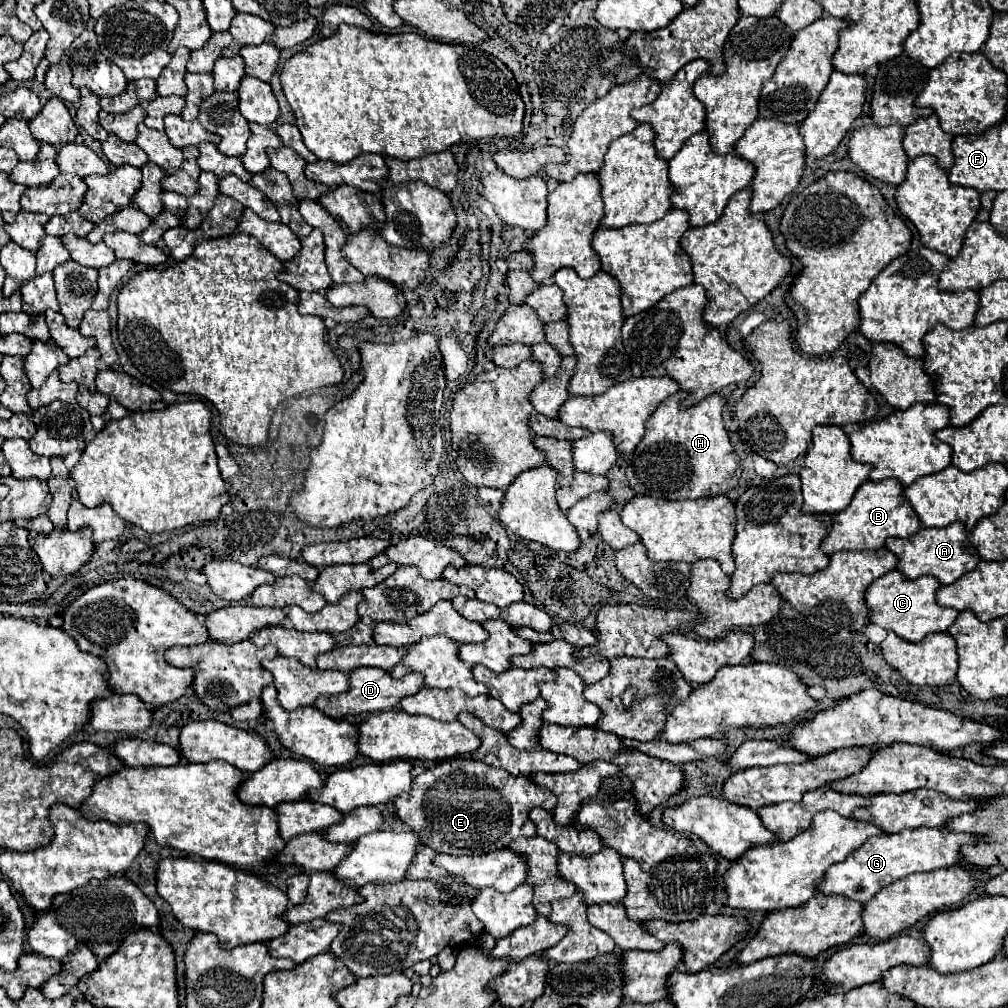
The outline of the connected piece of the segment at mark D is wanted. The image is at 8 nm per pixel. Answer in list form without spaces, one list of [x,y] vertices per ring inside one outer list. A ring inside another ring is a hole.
[[[356,668],[350,672],[350,688],[342,694],[324,694],[316,700],[316,708],[320,708],[324,714],[332,716],[332,718],[346,718],[346,716],[354,716],[354,714],[364,714],[364,712],[382,712],[382,710],[392,710],[400,704],[400,700],[404,696],[416,694],[420,692],[420,688],[424,688],[424,676],[422,674],[406,674],[402,678],[392,678],[386,670],[382,668]]]

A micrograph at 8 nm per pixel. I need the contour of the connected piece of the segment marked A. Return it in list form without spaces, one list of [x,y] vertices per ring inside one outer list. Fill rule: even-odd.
[[[954,522],[946,528],[920,528],[908,538],[888,538],[886,548],[898,556],[898,570],[906,578],[932,574],[942,584],[956,582],[966,572],[972,572],[980,562],[980,556],[976,554],[976,550],[972,550],[972,544],[968,542],[968,530],[962,522]]]

